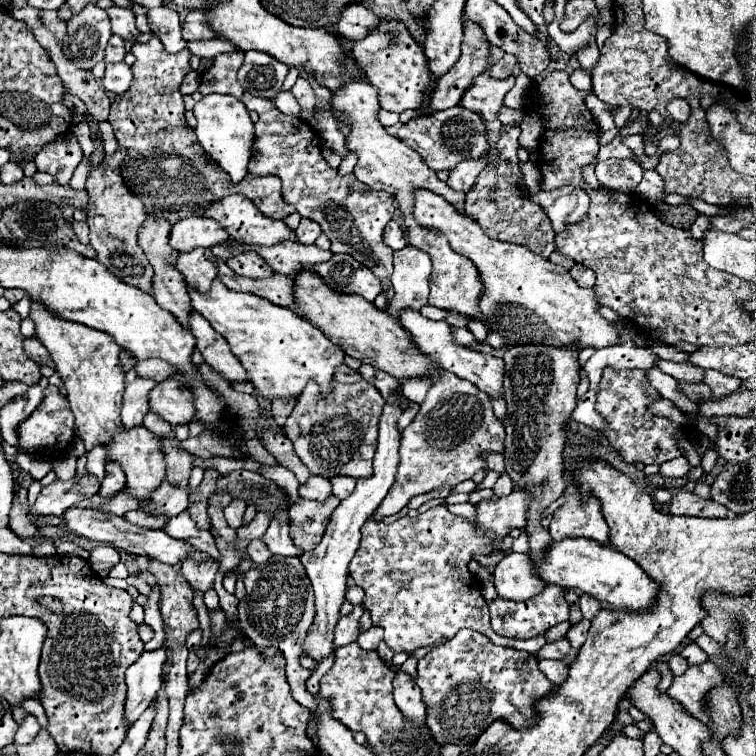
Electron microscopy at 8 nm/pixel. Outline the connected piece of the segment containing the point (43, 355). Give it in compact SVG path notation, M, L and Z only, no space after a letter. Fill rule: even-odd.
M28 337L28 339L24 341L24 351L26 351L28 359L36 361L38 365L48 365L48 367L54 367L54 363L52 363L52 359L50 359L50 355L48 355L46 347L44 347L44 345L42 345L36 337Z

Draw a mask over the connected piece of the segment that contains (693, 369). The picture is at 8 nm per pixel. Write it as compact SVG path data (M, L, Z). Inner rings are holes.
M658 359L656 365L658 365L664 373L672 375L672 377L678 379L678 381L686 381L686 383L700 383L700 381L702 381L702 371L700 371L700 367L696 367L696 365L690 365L690 363L682 363L682 365L680 365L680 363L664 361L664 359Z

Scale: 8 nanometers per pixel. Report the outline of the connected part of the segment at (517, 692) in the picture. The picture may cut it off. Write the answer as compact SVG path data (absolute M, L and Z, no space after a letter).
M464 629L434 647L418 661L418 687L426 703L428 727L438 745L470 745L494 721L504 719L514 727L534 723L534 701L546 697L552 683L538 671L534 655L494 645L486 635Z

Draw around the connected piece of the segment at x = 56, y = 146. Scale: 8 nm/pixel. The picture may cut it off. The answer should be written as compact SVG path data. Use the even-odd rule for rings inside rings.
M72 133L64 135L64 139L58 139L56 143L48 143L48 147L44 147L34 159L38 171L50 173L56 179L56 185L68 185L80 161L82 149Z

